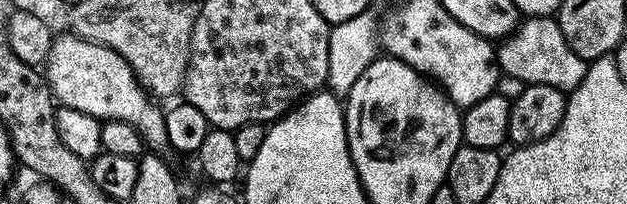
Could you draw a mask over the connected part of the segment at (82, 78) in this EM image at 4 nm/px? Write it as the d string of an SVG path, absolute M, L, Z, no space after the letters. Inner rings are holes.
M74 33L66 34L56 34L52 38L51 52L45 64L47 85L56 100L64 107L81 109L81 113L89 113L101 121L129 121L129 125L133 125L143 134L143 142L148 148L166 148L164 108L158 102L152 101L148 92L140 87L139 78L133 73L129 61L125 61L121 53L105 45L82 39Z

